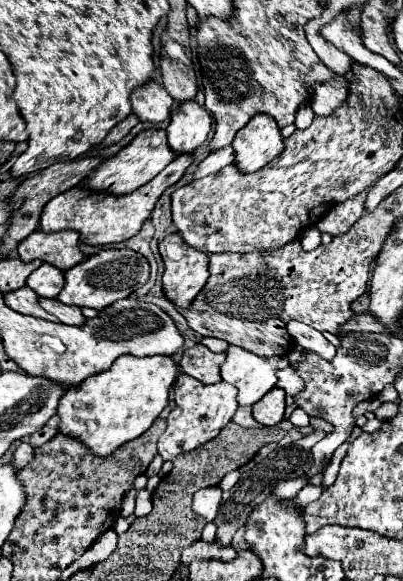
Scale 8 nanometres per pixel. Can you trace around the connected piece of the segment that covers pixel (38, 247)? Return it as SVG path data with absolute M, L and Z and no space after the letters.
M34 231L18 245L18 257L22 261L40 259L66 271L86 259L78 243L80 235L76 231L56 231L56 233Z

